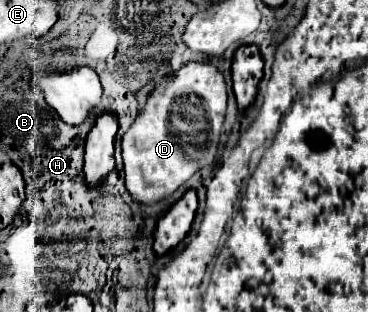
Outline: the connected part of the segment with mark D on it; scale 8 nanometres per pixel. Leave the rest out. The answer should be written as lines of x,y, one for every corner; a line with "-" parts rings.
190,62
158,84
136,122
122,136
126,190
136,204
158,204
172,196
218,154
226,114
226,82
210,64

